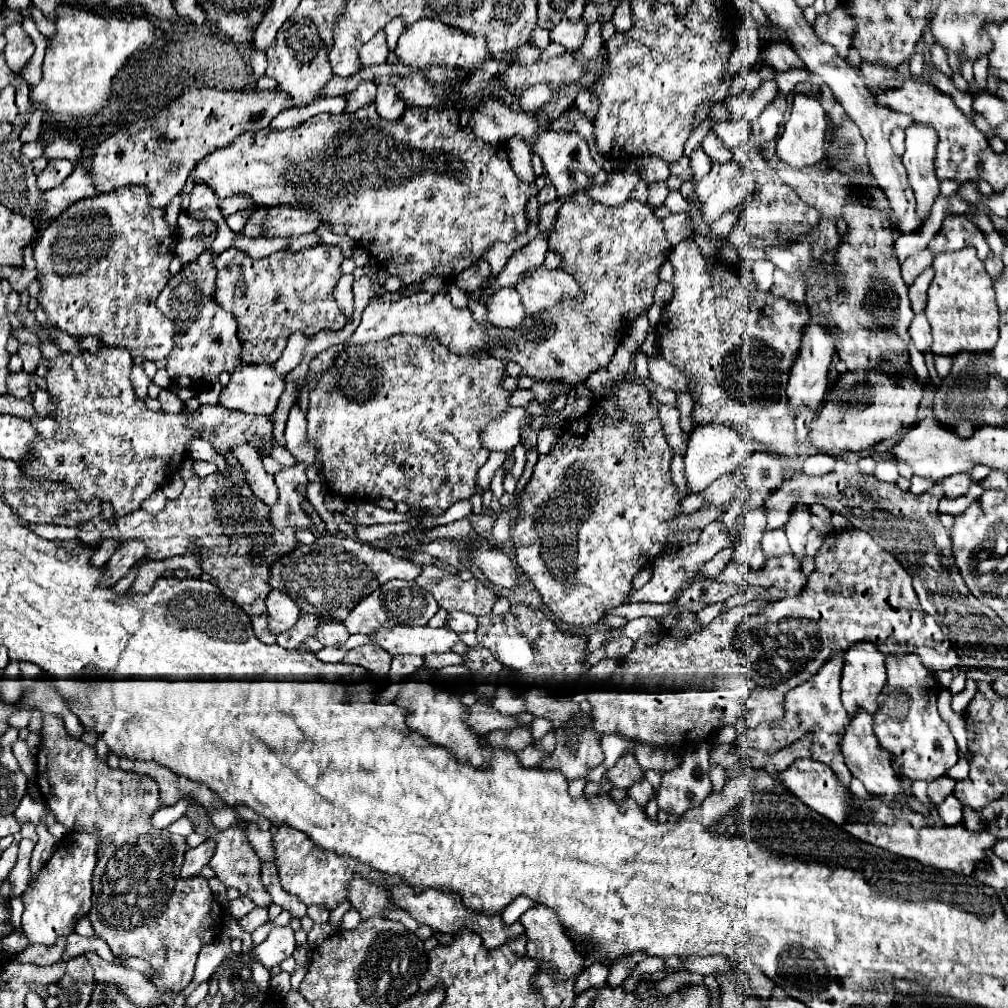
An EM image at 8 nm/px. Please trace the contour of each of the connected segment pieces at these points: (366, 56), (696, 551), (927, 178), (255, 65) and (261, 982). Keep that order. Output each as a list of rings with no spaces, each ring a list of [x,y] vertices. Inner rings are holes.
[[[379,31],[369,43],[369,51],[365,47],[359,49],[359,59],[361,59],[361,65],[373,65],[373,63],[385,63],[387,61],[387,55],[389,55],[389,49],[387,49],[387,43],[385,43],[385,31]]]
[[[713,521],[711,525],[707,525],[701,531],[697,543],[683,545],[679,551],[675,551],[671,555],[657,557],[651,581],[645,587],[641,587],[641,589],[631,589],[631,593],[627,595],[625,603],[671,603],[679,595],[679,589],[683,589],[683,585],[689,585],[689,581],[695,579],[699,567],[705,561],[709,561],[711,557],[715,557],[723,547],[731,547],[731,541],[729,541],[727,533],[723,531],[721,521]]]
[[[913,124],[905,131],[907,139],[907,151],[903,155],[903,165],[907,169],[915,199],[917,199],[917,211],[919,217],[925,219],[931,211],[931,205],[935,197],[939,195],[939,179],[935,177],[935,151],[939,143],[939,135],[935,135],[935,129],[924,124]]]
[[[253,41],[251,43],[252,46],[252,55],[251,55],[251,66],[253,71],[257,73],[257,75],[265,75],[265,67],[263,65],[267,65],[267,58],[265,52],[258,52],[254,49]]]
[[[253,961],[251,963],[253,967],[251,967],[251,973],[253,973],[253,981],[259,985],[259,989],[263,989],[263,991],[269,991],[271,987],[269,987],[269,971],[261,965],[261,963],[257,963],[257,961]]]

